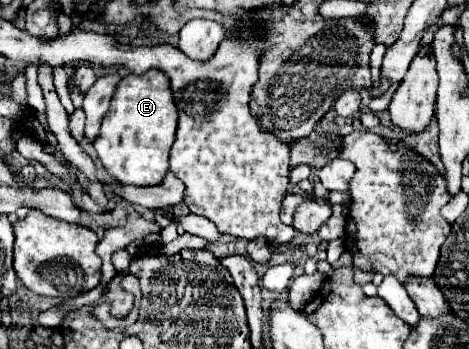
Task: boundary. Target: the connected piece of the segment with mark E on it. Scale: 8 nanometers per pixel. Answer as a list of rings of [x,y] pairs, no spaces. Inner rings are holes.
[[[148,70],[142,76],[124,76],[110,100],[110,108],[102,120],[102,134],[94,148],[106,172],[120,184],[156,186],[168,172],[168,156],[176,138],[178,110],[172,98],[170,80],[160,70]]]

